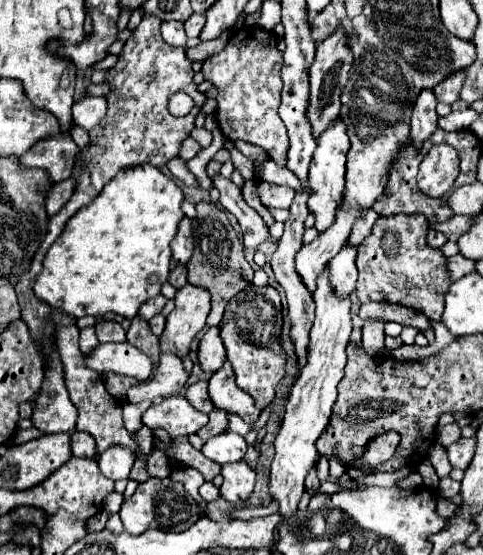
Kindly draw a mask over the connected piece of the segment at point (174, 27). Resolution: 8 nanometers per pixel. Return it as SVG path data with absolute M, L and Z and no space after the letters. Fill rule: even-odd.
M163 21L161 23L161 35L165 37L165 43L169 43L171 47L183 47L187 41L187 35L183 31L181 21Z

